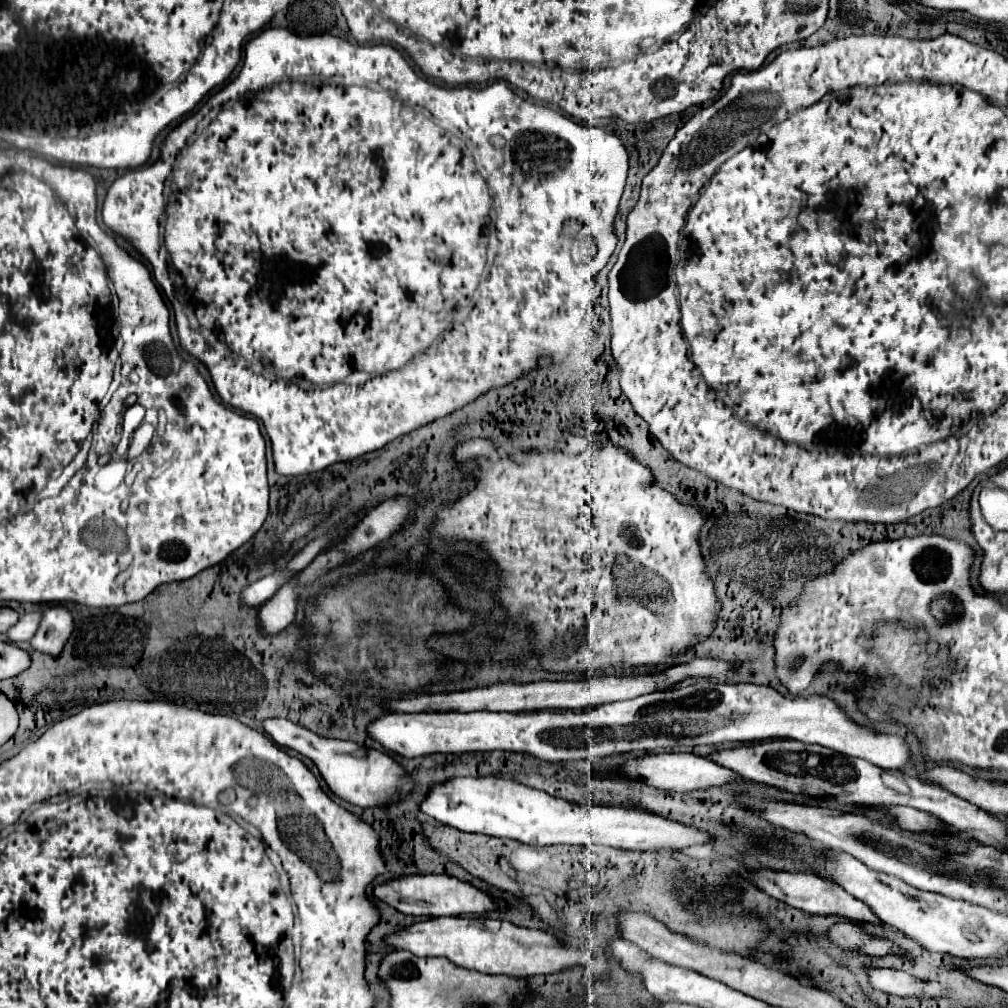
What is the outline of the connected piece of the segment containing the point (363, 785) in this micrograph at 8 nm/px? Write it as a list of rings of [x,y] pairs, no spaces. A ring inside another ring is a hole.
[[[264,719],[262,721],[262,729],[274,739],[274,743],[278,743],[280,747],[286,749],[294,749],[300,755],[312,759],[316,763],[316,767],[320,769],[324,781],[328,783],[328,787],[344,801],[358,805],[358,807],[376,807],[376,805],[384,805],[390,803],[398,793],[400,793],[400,785],[404,779],[404,769],[394,763],[386,753],[376,751],[376,749],[366,749],[362,745],[356,745],[352,741],[338,741],[338,739],[326,739],[320,737],[300,725],[294,725],[288,719]]]

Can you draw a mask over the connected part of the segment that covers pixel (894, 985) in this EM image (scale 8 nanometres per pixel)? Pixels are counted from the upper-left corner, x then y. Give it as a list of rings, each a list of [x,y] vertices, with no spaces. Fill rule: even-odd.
[[[870,969],[870,983],[876,989],[886,991],[888,995],[898,995],[898,997],[940,997],[942,987],[938,983],[928,983],[928,981],[918,981],[910,977],[904,971],[896,969]]]

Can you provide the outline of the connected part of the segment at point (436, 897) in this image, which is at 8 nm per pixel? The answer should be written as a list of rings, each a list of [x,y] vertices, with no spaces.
[[[404,875],[388,883],[376,885],[372,895],[374,899],[388,903],[400,913],[416,915],[416,917],[418,915],[442,917],[442,915],[462,915],[462,913],[486,913],[486,911],[502,907],[502,903],[490,899],[476,887],[448,875]]]

